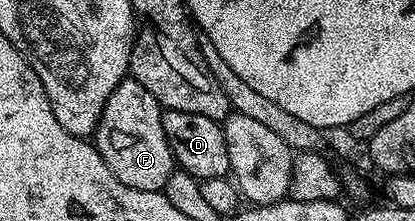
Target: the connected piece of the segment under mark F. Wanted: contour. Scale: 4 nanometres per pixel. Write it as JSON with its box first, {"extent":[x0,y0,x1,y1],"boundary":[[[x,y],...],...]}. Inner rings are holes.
{"extent":[92,77,176,191],"boundary":[[[132,77],[122,79],[104,105],[92,142],[100,157],[104,157],[108,169],[112,169],[112,173],[116,173],[116,177],[132,189],[162,191],[168,177],[176,170],[168,137],[164,137],[163,110],[156,97],[152,97],[152,93],[148,93],[148,89]]]}

